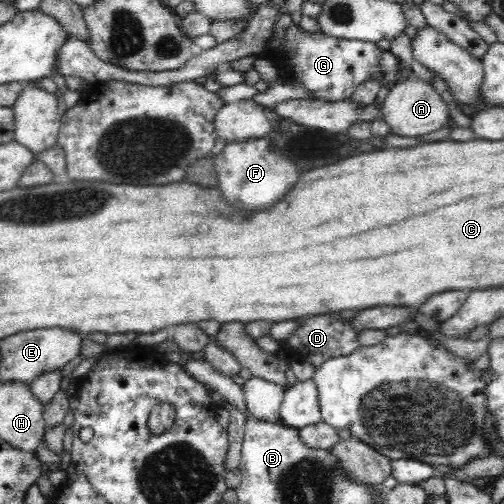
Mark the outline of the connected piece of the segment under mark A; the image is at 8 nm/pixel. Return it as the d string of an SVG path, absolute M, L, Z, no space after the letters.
M417 76L394 85L386 94L380 112L380 117L390 127L390 134L401 137L425 136L451 124L451 116L442 97L432 85Z

